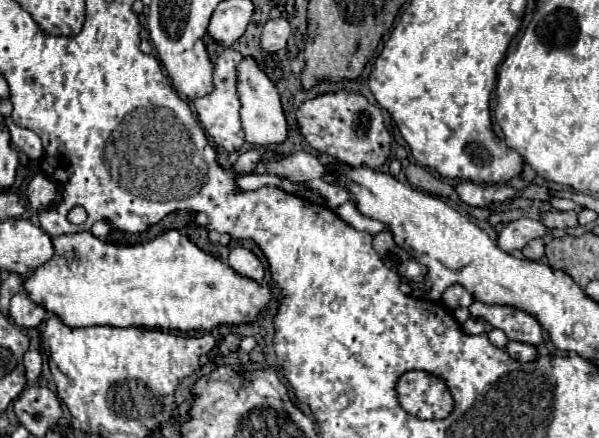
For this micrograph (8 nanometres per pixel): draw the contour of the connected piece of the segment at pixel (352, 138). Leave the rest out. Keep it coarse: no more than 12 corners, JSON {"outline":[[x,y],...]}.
{"outline":[[357,91],[303,101],[301,137],[353,167],[391,153],[381,107]]}

